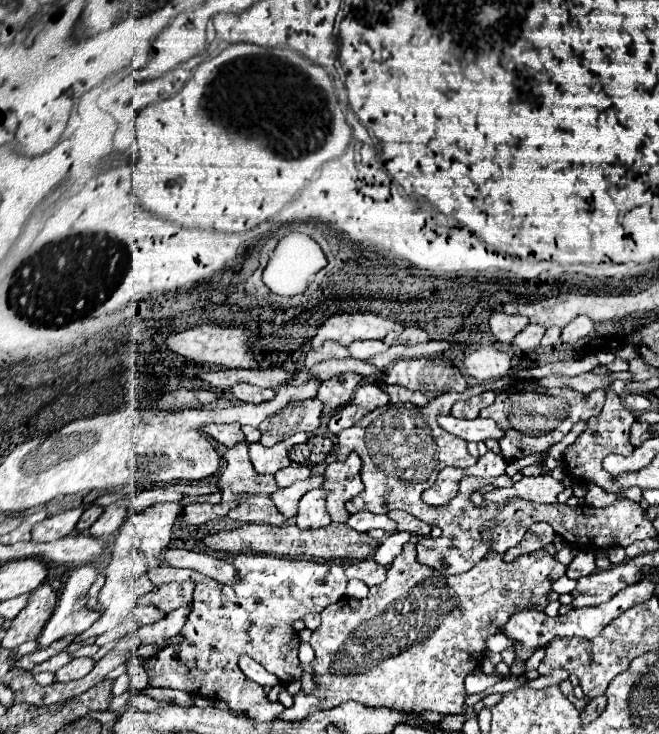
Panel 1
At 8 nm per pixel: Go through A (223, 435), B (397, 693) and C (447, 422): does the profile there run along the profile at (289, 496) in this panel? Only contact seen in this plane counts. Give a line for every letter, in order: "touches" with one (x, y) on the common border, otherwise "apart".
A: apart
B: apart
C: apart

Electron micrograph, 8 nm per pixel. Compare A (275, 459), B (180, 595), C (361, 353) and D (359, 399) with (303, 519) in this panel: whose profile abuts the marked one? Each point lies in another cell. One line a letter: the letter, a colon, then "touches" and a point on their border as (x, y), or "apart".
A: apart
B: apart
C: apart
D: apart

